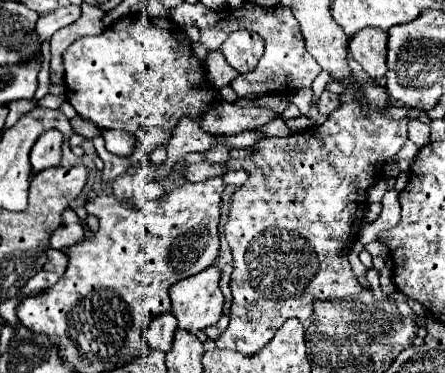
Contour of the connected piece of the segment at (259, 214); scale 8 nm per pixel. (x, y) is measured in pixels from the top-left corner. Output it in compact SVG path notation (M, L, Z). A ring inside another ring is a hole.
M356 76L342 84L346 88L340 94L342 106L334 110L322 126L312 126L286 138L262 138L248 148L250 156L232 160L232 168L246 170L250 178L232 194L228 222L224 224L224 236L234 254L230 282L234 300L230 308L230 324L224 334L214 340L222 350L256 354L288 318L300 318L302 322L308 320L314 300L348 300L362 292L348 262L348 252L362 226L364 210L368 206L368 188L378 180L380 164L394 158L408 140L408 118L392 120L378 112L378 108L388 104L388 94L382 86L364 84ZM358 88L362 88L368 98L368 118L362 116L360 102L354 100L354 90Z

